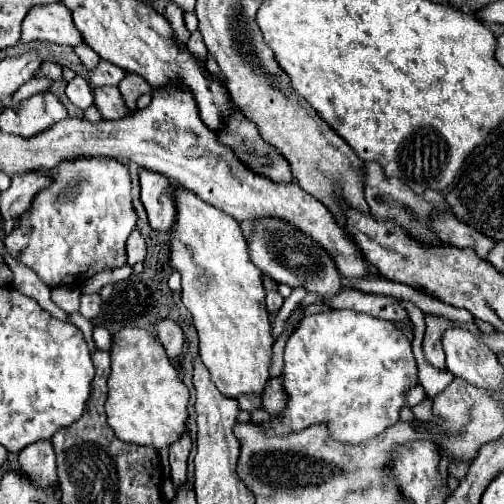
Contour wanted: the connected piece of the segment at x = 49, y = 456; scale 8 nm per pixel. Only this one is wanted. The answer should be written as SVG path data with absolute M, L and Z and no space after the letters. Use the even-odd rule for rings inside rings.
M36 441L18 453L22 473L42 489L56 489L56 453L50 441Z

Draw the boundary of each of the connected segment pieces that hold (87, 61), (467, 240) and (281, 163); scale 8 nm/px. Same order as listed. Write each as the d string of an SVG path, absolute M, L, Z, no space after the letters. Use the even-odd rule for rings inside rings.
M78 45L74 51L78 53L78 57L82 59L82 63L84 63L90 71L100 63L100 57L98 57L98 55L88 47L88 45Z
M438 211L434 213L434 221L430 221L430 229L438 235L442 243L454 245L454 247L470 247L474 249L482 259L486 259L488 251L494 247L494 241L488 239L486 235L478 233L470 225L458 221L454 213L450 211Z
M234 109L234 115L228 119L226 129L218 135L220 143L230 147L246 167L254 169L256 173L276 181L276 183L290 183L292 171L288 161L258 133L258 127L248 121L238 109Z

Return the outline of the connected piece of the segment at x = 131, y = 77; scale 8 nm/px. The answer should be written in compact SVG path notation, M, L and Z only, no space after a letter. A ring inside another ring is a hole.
M126 73L126 77L120 81L120 93L130 109L136 109L136 99L148 91L152 91L152 87L146 81L142 81L140 75Z

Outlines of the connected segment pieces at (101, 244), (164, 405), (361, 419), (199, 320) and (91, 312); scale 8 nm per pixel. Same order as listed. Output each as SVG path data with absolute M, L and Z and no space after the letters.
M76 157L74 161L62 161L54 169L38 169L38 173L46 173L54 181L50 189L42 189L34 195L32 207L20 217L20 223L4 237L8 251L34 269L34 273L48 287L80 287L86 279L104 269L122 267L126 263L126 239L136 227L138 215L132 205L132 185L128 177L128 167L110 157Z
M120 329L112 337L112 373L108 379L106 415L116 437L126 443L170 447L180 439L188 419L188 387L166 357L162 343L144 329Z
M332 311L310 315L300 321L296 331L286 341L282 377L284 391L288 395L286 407L274 421L260 423L264 435L296 433L314 423L330 423L330 417L334 417L334 425L328 425L328 431L338 441L362 443L400 419L400 409L406 405L404 393L418 385L418 367L410 341L396 329L394 323L374 319L358 311Z
M172 187L170 189L170 197L174 199L174 205L176 205L176 223L172 227L172 233L170 233L170 259L168 259L168 265L180 273L182 277L182 303L186 305L186 309L192 313L194 317L194 327L198 331L198 337L200 337L200 359L202 363L208 367L210 371L210 377L214 381L214 385L218 387L218 391L226 397L232 397L236 399L238 395L242 393L262 393L264 391L264 381L268 381L268 365L270 365L270 357L272 357L272 325L268 321L268 311L266 311L266 305L264 305L264 287L262 287L262 275L258 271L258 267L250 261L248 257L248 249L246 249L246 239L240 231L240 225L234 217L230 217L228 213L224 213L222 209L216 209L214 205L208 205L204 201L200 201L198 195L194 195L192 191L186 191L182 187Z
M100 293L82 295L82 299L80 299L80 313L86 319L92 319L98 311L100 311Z

